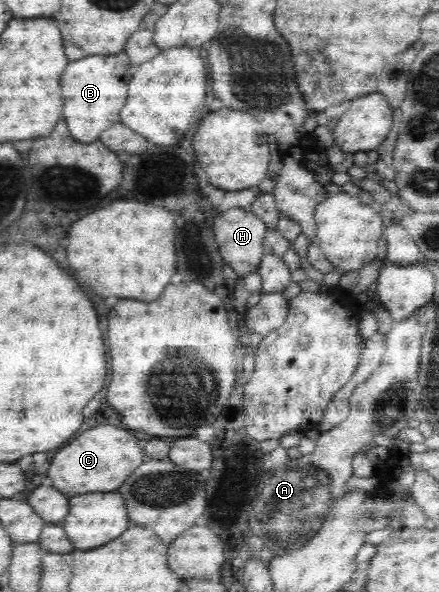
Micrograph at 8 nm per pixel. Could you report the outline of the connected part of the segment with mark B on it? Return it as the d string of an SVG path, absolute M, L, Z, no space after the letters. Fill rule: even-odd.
M120 52L110 55L90 55L86 59L78 59L74 63L70 63L62 75L62 95L64 95L64 117L66 117L66 123L70 127L70 133L72 138L82 143L90 143L99 139L102 135L102 131L106 131L112 123L118 123L120 117L120 109L128 97L126 93L126 85L128 85L128 79L132 77L130 71L130 59L126 52Z

